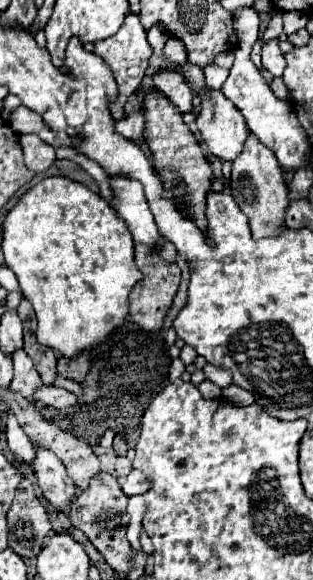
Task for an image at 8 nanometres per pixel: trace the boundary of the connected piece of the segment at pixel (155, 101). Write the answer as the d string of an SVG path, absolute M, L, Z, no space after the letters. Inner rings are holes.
M146 92L144 98L144 116L146 116L146 142L154 154L154 168L162 178L164 196L176 200L180 210L198 222L200 230L204 232L206 222L206 194L212 190L212 166L206 160L198 140L190 132L190 128L182 122L182 114L174 110L172 102L162 92ZM184 182L184 186L178 186Z

